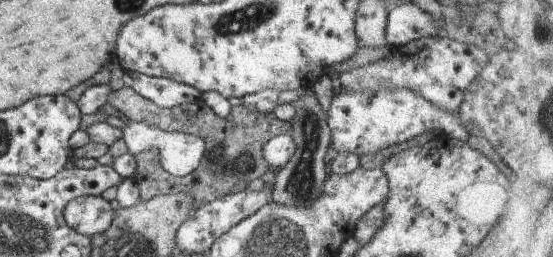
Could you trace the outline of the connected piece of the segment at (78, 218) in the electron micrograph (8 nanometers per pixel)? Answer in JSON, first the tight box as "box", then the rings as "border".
{"box":[63,196,116,237],"border":[[[80,196],[69,201],[63,209],[65,222],[74,231],[92,237],[112,227],[116,211],[102,196]]]}

